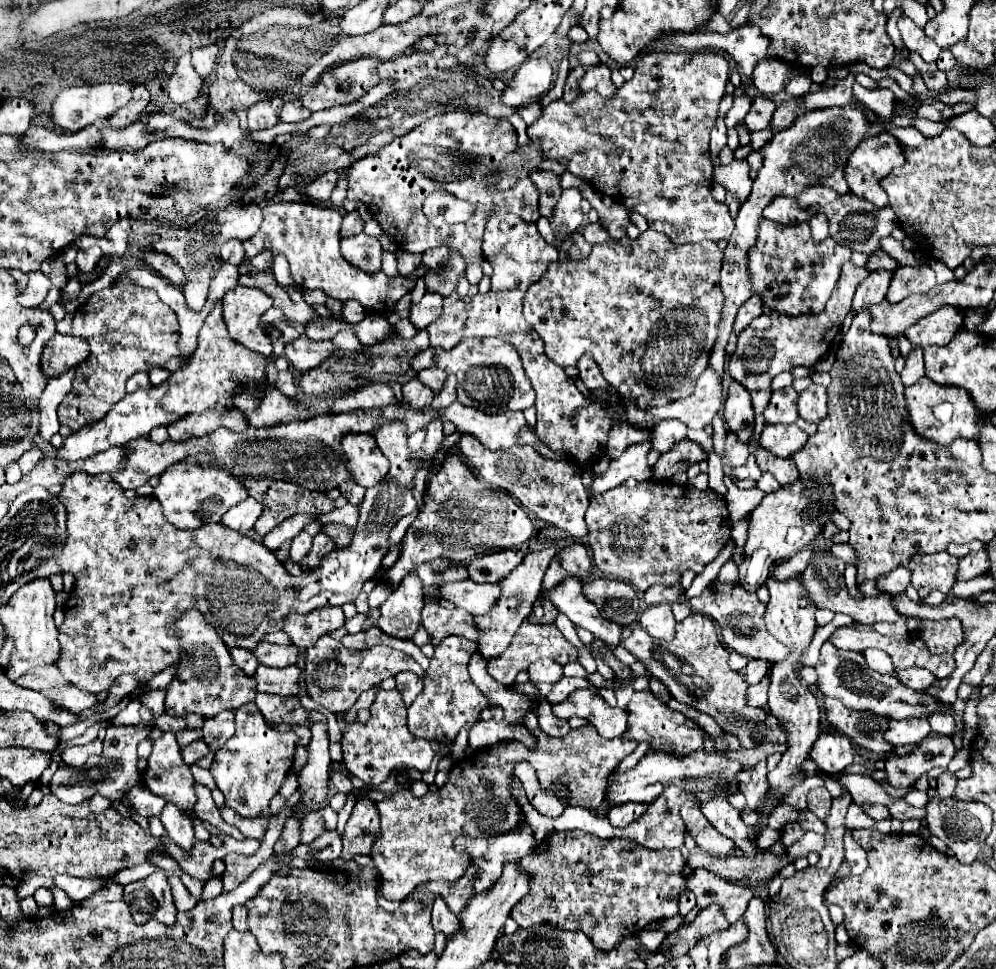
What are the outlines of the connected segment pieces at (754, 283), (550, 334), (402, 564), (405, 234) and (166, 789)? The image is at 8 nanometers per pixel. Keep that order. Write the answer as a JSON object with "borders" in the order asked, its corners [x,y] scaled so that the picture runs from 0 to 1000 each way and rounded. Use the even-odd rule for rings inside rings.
{"borders":[[[[765,227],[759,252],[751,260],[751,291],[755,303],[763,305],[767,322],[771,318],[773,322],[792,326],[823,324],[843,285],[845,272],[853,264],[853,254],[837,250],[837,246],[817,250],[811,229],[781,231]]],[[[657,237],[645,239],[639,248],[633,248],[633,246],[616,248],[616,246],[612,246],[606,252],[596,252],[596,256],[594,256],[594,260],[588,268],[552,272],[548,285],[544,285],[542,291],[534,293],[530,297],[530,303],[526,305],[526,328],[528,328],[530,336],[534,336],[534,341],[538,341],[542,345],[542,349],[546,351],[546,363],[554,374],[558,374],[564,380],[570,380],[570,378],[578,378],[578,374],[582,372],[584,365],[594,365],[594,369],[602,378],[610,396],[624,411],[635,411],[635,415],[639,415],[641,421],[667,417],[665,413],[691,411],[691,407],[695,407],[695,398],[699,398],[699,390],[711,378],[713,363],[715,363],[715,357],[717,357],[719,345],[721,345],[721,334],[725,332],[725,314],[727,314],[727,305],[725,305],[725,299],[723,299],[725,266],[727,266],[727,260],[719,254],[719,250],[713,250],[713,248],[707,248],[707,250],[701,250],[701,252],[683,252],[683,254],[679,254],[673,246],[667,246],[667,241],[657,239]]],[[[450,471],[444,485],[432,493],[426,516],[426,524],[406,553],[400,582],[390,588],[392,596],[404,596],[408,590],[436,576],[452,576],[468,582],[482,572],[518,566],[534,553],[534,539],[522,518],[508,508],[492,506],[490,499],[482,499],[460,471]]],[[[464,114],[448,116],[436,122],[430,122],[424,130],[416,132],[408,140],[396,142],[390,151],[373,157],[347,175],[339,180],[349,186],[351,206],[361,206],[369,211],[376,225],[382,229],[384,237],[392,241],[400,254],[408,260],[428,260],[444,252],[460,258],[468,270],[484,270],[484,241],[486,233],[494,219],[514,219],[524,223],[528,229],[538,229],[542,219],[538,217],[540,202],[538,192],[532,188],[532,180],[518,186],[510,196],[500,196],[500,190],[490,188],[486,182],[476,184],[474,180],[500,178],[496,173],[500,165],[506,165],[508,159],[518,155],[518,134],[508,122],[494,122],[488,118],[472,118]],[[436,196],[448,196],[456,202],[470,206],[478,215],[478,223],[462,233],[442,233],[436,235],[424,221],[426,202]]],[[[165,755],[155,766],[153,778],[149,782],[149,793],[143,799],[143,805],[145,805],[145,811],[149,815],[163,821],[165,826],[171,826],[171,828],[179,830],[183,836],[193,836],[197,826],[199,826],[197,824],[197,805],[195,805],[195,801],[191,797],[191,791],[183,784],[181,770],[179,770],[177,759],[173,755]],[[171,793],[173,793],[173,797],[171,797]]]]}

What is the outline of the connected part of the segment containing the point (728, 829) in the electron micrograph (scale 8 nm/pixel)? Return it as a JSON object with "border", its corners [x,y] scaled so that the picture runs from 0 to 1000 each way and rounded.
{"border":[[[715,824],[713,828],[705,830],[705,840],[721,859],[735,865],[748,883],[759,883],[759,873],[751,864],[751,853],[743,846],[743,836],[733,832],[729,824]]]}

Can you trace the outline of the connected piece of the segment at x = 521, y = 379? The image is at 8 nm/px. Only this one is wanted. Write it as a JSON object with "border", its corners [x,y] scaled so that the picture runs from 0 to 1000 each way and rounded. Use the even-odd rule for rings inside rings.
{"border":[[[472,349],[464,351],[454,361],[428,359],[414,369],[414,380],[422,384],[424,380],[440,378],[448,386],[458,386],[460,390],[460,413],[464,417],[476,419],[490,427],[502,427],[510,423],[528,423],[536,419],[536,402],[526,386],[522,367],[518,361],[500,349]]]}

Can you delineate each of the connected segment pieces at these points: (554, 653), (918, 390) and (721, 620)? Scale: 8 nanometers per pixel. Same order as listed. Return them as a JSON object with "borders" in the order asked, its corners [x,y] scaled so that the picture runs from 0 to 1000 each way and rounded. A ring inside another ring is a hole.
{"borders":[[[[526,642],[522,646],[522,650],[516,654],[512,667],[496,681],[490,683],[490,693],[494,696],[496,702],[500,702],[506,708],[512,708],[518,700],[520,693],[528,691],[536,681],[540,679],[554,679],[560,685],[570,685],[570,683],[578,683],[580,681],[580,671],[576,665],[572,665],[564,652],[558,648],[558,644],[534,644],[534,642]]],[[[930,388],[918,398],[910,400],[910,419],[914,427],[914,440],[926,450],[946,460],[956,458],[960,452],[980,452],[980,421],[976,417],[974,407],[968,400],[944,398],[934,394]]],[[[717,599],[703,615],[693,618],[692,623],[696,630],[713,636],[721,644],[729,669],[739,671],[751,681],[785,683],[791,677],[791,669],[785,663],[773,658],[767,646],[767,621],[763,621],[759,613],[747,609],[741,601],[727,603],[723,599]]]]}

